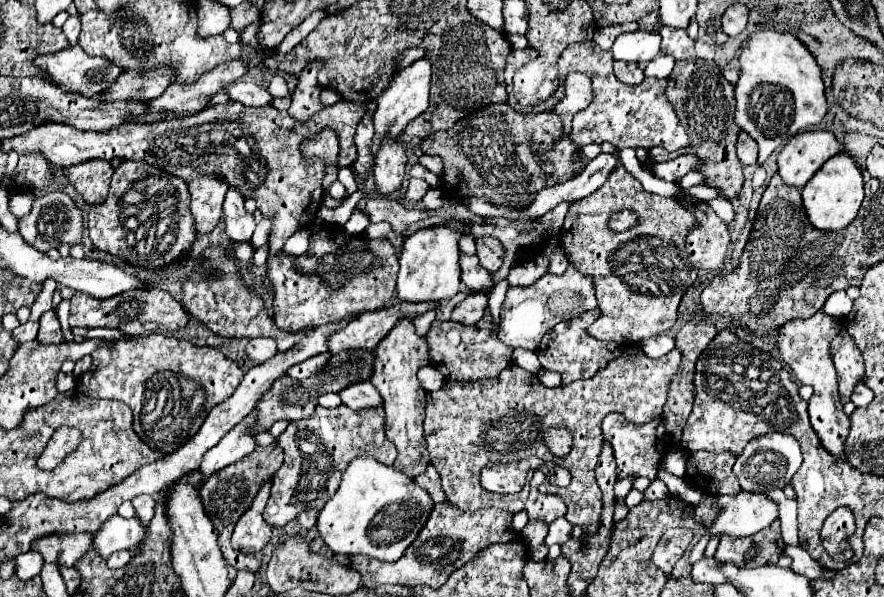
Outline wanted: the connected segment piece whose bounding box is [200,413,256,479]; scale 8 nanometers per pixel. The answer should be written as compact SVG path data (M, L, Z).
M254 413L248 415L246 419L242 419L242 423L238 423L238 427L234 427L234 431L230 431L218 445L214 445L212 449L206 451L206 455L200 463L202 479L208 479L212 473L240 461L242 457L246 457L254 451L254 447L256 447L254 435L248 433L248 427L252 423L254 423Z

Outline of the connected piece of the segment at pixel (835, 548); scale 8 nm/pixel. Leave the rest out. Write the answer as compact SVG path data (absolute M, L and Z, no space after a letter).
M838 507L838 511L832 511L826 517L826 523L822 525L820 537L824 551L834 559L840 561L840 541L848 539L854 533L854 515L848 511L848 507Z

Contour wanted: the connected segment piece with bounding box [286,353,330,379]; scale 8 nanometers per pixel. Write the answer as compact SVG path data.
M330 353L314 355L314 357L310 357L310 359L294 365L294 367L290 367L290 371L286 371L286 373L288 373L292 379L306 379L306 377L310 377L310 375L316 375L316 373L322 369L322 365L326 365L328 361L330 361Z

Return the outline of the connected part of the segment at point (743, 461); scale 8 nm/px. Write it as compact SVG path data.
M768 433L748 441L748 445L734 463L734 475L738 477L740 487L744 491L768 493L772 489L784 489L800 465L802 465L802 451L798 447L798 441L788 433Z

